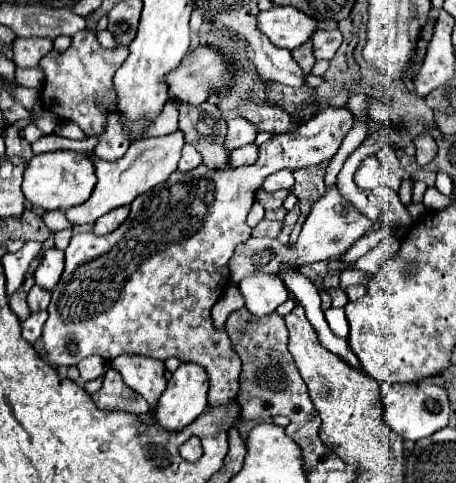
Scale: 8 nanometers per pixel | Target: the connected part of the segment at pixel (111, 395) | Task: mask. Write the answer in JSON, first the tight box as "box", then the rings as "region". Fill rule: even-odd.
{"box":[92,368,150,414],"region":[[[114,368],[106,372],[102,388],[96,394],[92,394],[92,398],[100,410],[108,410],[108,412],[132,412],[132,414],[150,412],[148,402],[138,392],[128,388],[120,372]]]}

